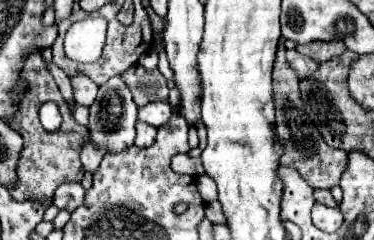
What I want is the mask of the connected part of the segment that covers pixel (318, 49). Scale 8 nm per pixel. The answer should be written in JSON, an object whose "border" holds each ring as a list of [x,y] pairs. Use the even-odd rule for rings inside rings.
{"border":[[[334,40],[334,42],[328,42],[328,44],[320,44],[320,42],[316,42],[316,44],[298,44],[296,50],[300,54],[316,60],[316,62],[328,62],[328,60],[344,54],[346,46],[344,46],[344,42]]]}

